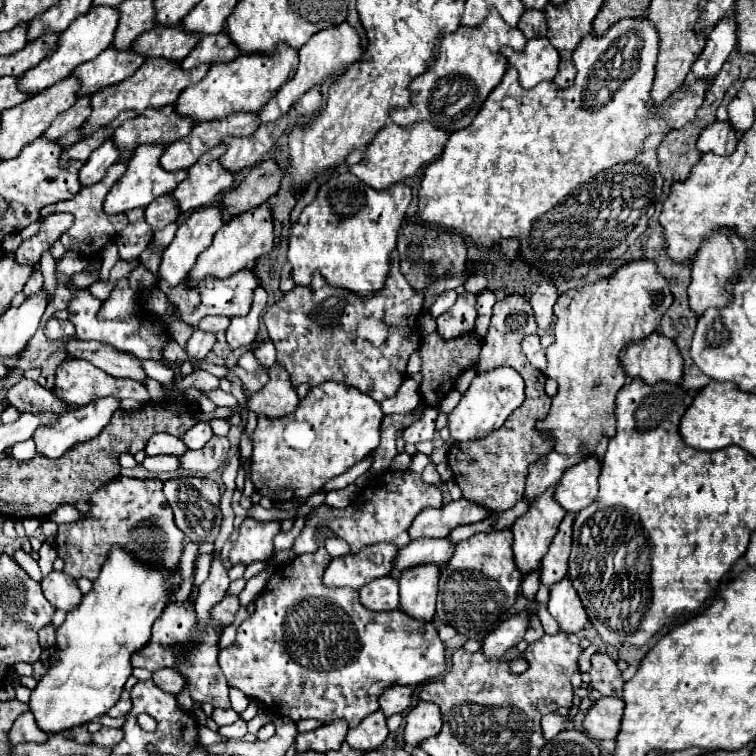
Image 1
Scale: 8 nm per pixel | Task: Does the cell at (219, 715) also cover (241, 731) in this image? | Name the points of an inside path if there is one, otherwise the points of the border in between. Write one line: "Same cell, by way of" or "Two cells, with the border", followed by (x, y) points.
Two cells, with the border (219, 727), (232, 725), (233, 723), (235, 723), (235, 721), (237, 721), (237, 719), (240, 718)

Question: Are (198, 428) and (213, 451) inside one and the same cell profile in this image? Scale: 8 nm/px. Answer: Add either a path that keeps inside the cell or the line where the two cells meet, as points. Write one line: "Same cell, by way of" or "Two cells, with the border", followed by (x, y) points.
Two cells, with the border (188, 450), (202, 449), (213, 438), (214, 435)

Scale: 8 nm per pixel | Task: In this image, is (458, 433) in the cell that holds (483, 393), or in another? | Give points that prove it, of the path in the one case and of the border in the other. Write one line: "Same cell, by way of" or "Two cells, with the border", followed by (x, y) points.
Same cell, by way of (459, 433)

